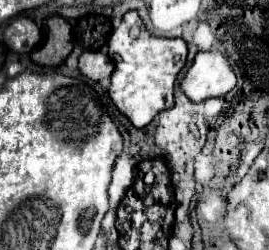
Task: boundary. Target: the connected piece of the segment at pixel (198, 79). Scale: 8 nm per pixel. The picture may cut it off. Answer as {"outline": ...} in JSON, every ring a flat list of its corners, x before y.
{"outline":[[209,50,195,56,195,62,187,70,181,88,191,100,203,102,211,96,225,96,235,88,235,84,237,76,227,56,219,50]]}

